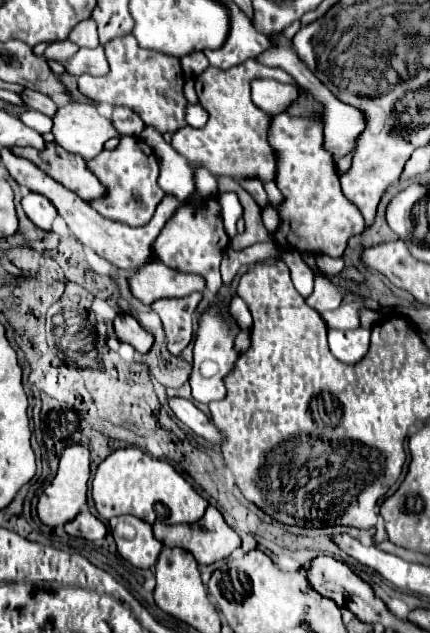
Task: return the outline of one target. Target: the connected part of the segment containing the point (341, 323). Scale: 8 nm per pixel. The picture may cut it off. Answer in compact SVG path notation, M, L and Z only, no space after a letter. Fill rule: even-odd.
M361 299L355 301L347 301L343 303L339 309L335 311L325 311L321 317L325 319L329 329L355 329L359 327L359 319L357 319L357 311L365 307Z

